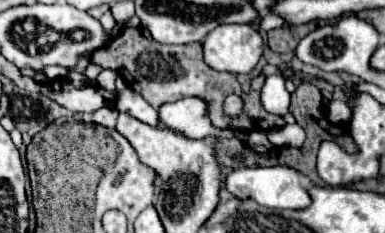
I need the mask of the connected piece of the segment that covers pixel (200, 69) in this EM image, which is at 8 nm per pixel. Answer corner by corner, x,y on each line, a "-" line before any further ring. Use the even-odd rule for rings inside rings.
143,27
137,29
125,29
117,39
113,39
109,45
97,49
91,55
91,63
97,63
105,69
113,69
117,71
125,83
135,89
137,93
141,93
147,103
155,109
159,109
159,105
163,103
173,103
179,101
183,97
199,97
203,101
207,101
207,113
211,119
211,125
223,129
225,125
233,123
239,129
245,131
253,131
255,129
255,103
257,103
257,131
269,131
269,129
277,129
283,127
285,121
279,115
267,113
259,101
259,91
263,87
265,75
259,75
253,81
253,87
249,93
243,93
239,89
239,81
233,73
219,73
215,69
211,69
209,65
205,65
203,61
203,49
201,43
187,43
187,45
163,45
157,43
151,33
147,33
-
227,95
239,95
245,101
245,111
243,115
239,115
237,119
229,119
223,113
223,99

